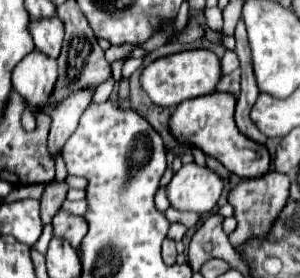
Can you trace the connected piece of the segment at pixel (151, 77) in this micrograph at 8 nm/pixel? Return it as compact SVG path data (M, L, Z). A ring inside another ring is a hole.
M195 48L195 50L183 50L177 54L153 60L151 64L147 64L143 68L139 82L153 104L171 108L171 106L179 106L183 100L191 100L191 98L205 96L205 94L213 92L219 78L221 78L219 58L211 50Z

